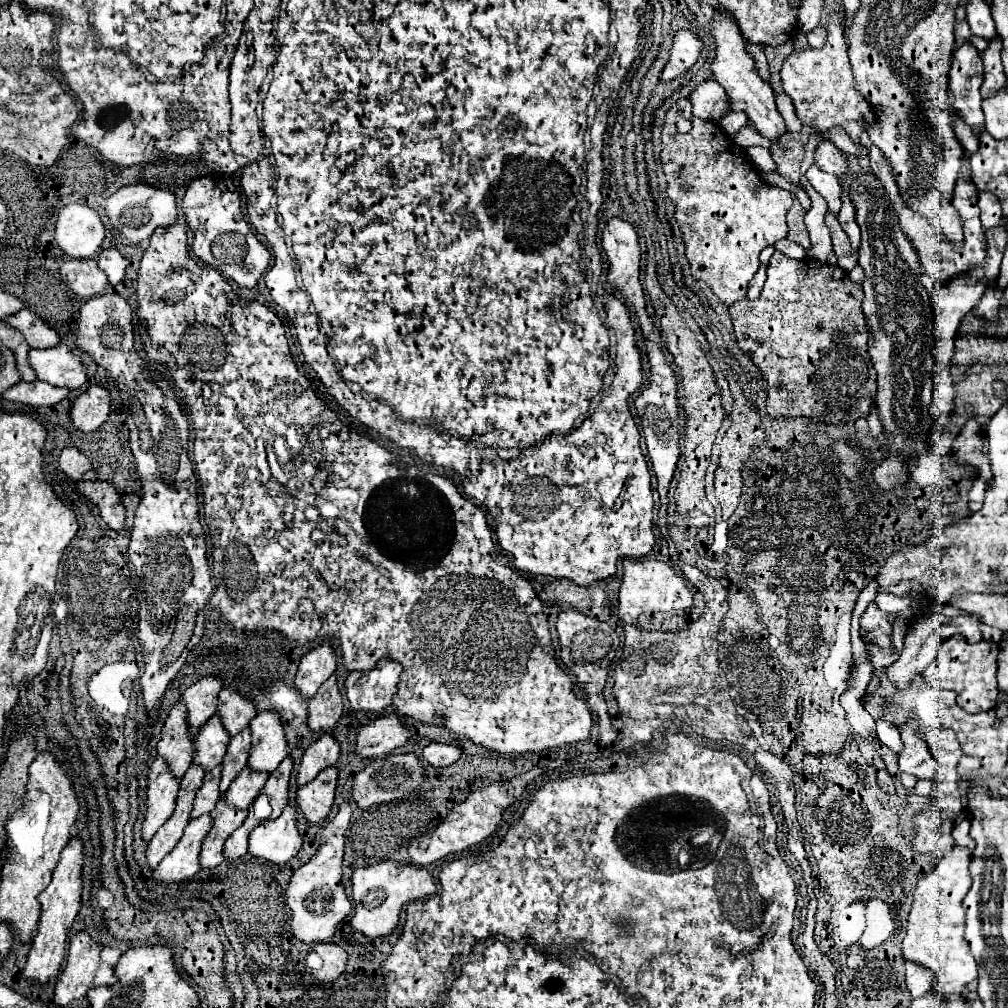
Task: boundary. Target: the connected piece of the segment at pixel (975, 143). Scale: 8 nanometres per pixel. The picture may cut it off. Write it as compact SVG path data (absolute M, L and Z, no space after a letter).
M953 116L953 128L955 128L955 134L961 142L961 146L967 150L967 154L975 154L975 150L979 148L979 140L975 134L971 134L967 130L967 126L963 126L963 122L959 122L957 116Z

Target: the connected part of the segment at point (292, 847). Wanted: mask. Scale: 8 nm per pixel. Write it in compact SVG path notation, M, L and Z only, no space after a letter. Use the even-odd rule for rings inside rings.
M287 806L279 818L267 820L267 822L259 824L251 832L251 838L249 838L249 854L255 856L255 858L271 860L273 864L285 864L285 862L289 862L301 850L301 844L303 844L303 838L301 838L299 830L297 830L295 808L293 806Z

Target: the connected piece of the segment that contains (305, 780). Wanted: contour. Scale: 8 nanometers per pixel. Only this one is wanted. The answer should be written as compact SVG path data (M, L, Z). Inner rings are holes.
M323 734L317 738L303 754L303 760L299 764L297 784L305 786L309 784L321 770L333 766L341 756L341 746L331 734Z

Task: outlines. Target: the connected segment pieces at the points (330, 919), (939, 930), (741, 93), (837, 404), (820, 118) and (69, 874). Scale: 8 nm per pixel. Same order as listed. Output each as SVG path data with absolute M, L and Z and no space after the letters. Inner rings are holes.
M315 854L303 868L295 870L291 876L291 882L287 886L287 906L297 906L291 928L293 934L303 942L325 942L333 938L335 930L345 922L345 918L353 912L353 904L345 894L343 888L343 854ZM309 900L309 908L307 908ZM313 902L313 910L311 910Z
M955 846L951 856L941 858L935 870L917 882L915 902L909 912L907 932L903 938L903 958L933 972L933 994L939 1000L949 994L965 996L967 984L977 978L977 962L965 940L965 910L961 906L971 888L969 864L971 856L967 848Z
M715 12L713 22L711 22L711 30L713 30L713 36L717 40L717 54L715 54L715 60L711 64L715 80L725 88L731 102L741 106L741 110L747 114L747 118L753 122L755 130L761 136L765 136L771 144L781 144L781 136L787 134L785 120L783 120L783 116L779 114L779 110L775 106L771 86L765 80L759 78L751 56L745 52L745 40L739 32L737 22L731 20L727 14L717 14Z
M775 252L769 260L767 282L757 300L739 300L731 304L729 312L735 324L735 336L741 350L753 358L755 366L767 376L767 414L771 418L815 418L823 422L833 442L847 438L849 442L863 446L879 446L879 438L873 438L869 430L861 430L857 422L865 420L871 412L873 398L877 394L875 368L867 354L869 330L861 310L863 288L851 282L849 274L813 258L793 260L781 252ZM843 334L841 340L835 336Z
M839 12L831 14L827 32L829 36L823 48L793 51L785 58L781 68L783 90L793 98L801 122L809 124L817 132L841 126L851 134L855 142L859 142L859 136L865 130L865 126L873 122L873 110L869 102L861 96L861 92L855 88L853 72L847 58L847 42L843 38L843 28L839 26Z
M71 838L71 842L61 852L57 868L53 870L51 884L39 894L41 918L37 936L33 938L33 946L27 956L27 966L23 976L45 984L49 978L55 978L59 974L67 948L67 936L81 908L81 890L83 890L83 844L79 838Z

